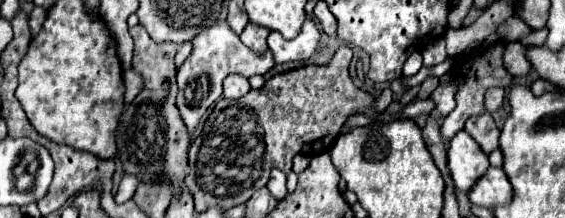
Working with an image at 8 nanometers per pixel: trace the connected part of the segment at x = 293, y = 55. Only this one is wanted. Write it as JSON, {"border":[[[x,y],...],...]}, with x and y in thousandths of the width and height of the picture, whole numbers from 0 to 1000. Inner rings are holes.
{"border":[[[540,92],[533,156],[519,183],[504,183],[494,147],[476,156],[476,229],[483,239],[487,284],[529,284],[547,275],[565,229],[568,138],[554,92]]]}

